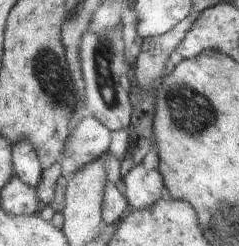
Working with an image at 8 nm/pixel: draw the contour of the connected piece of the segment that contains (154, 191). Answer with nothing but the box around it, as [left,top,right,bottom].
[124,163,166,211]

